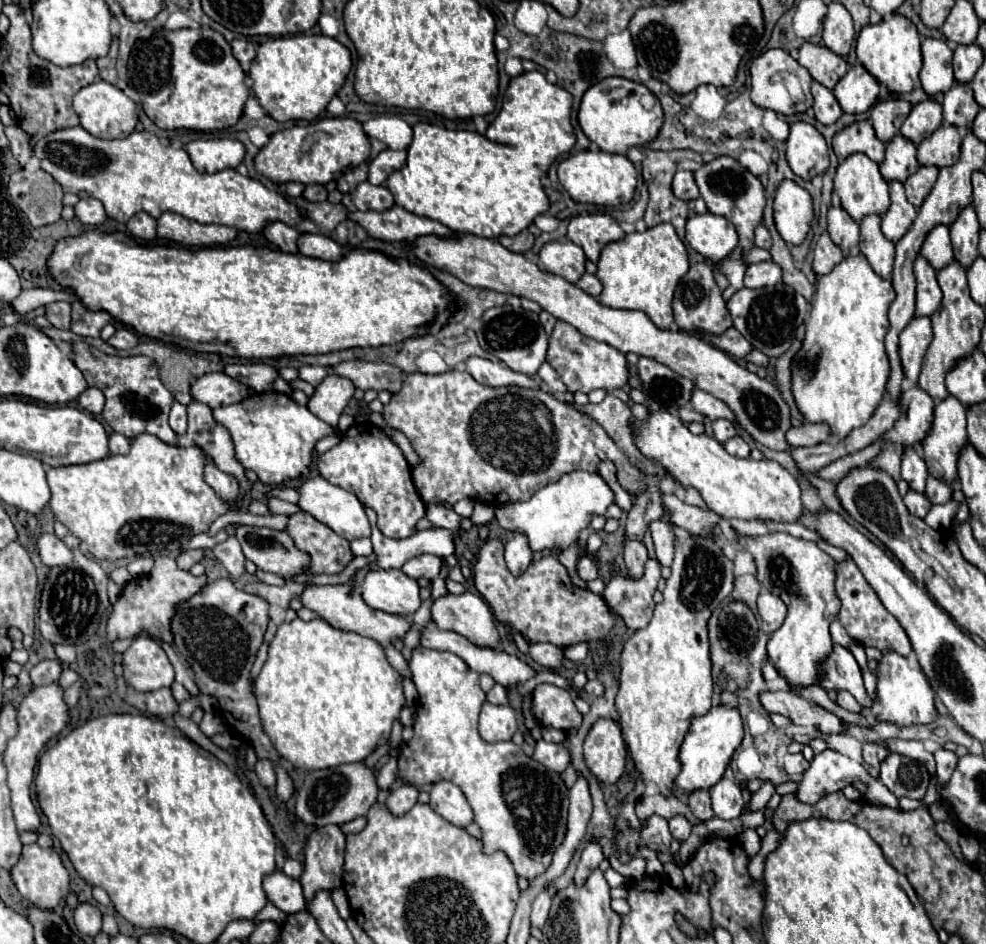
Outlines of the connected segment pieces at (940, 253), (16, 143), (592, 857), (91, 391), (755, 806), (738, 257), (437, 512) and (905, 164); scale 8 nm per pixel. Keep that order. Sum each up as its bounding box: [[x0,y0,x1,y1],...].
[[920,225,954,271],[6,125,30,165],[574,839,604,885],[78,387,104,415],[746,781,776,811],[694,157,766,299],[426,503,462,531],[880,135,918,183]]

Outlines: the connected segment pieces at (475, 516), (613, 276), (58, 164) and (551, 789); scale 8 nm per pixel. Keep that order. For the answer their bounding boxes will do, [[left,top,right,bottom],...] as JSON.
[[470,501,494,525],[596,223,688,329],[34,127,306,233],[396,645,568,881]]

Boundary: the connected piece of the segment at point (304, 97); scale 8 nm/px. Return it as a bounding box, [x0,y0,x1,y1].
[250,35,352,121]

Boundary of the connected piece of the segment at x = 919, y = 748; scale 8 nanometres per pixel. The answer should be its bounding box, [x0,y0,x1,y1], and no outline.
[886,739,936,775]

